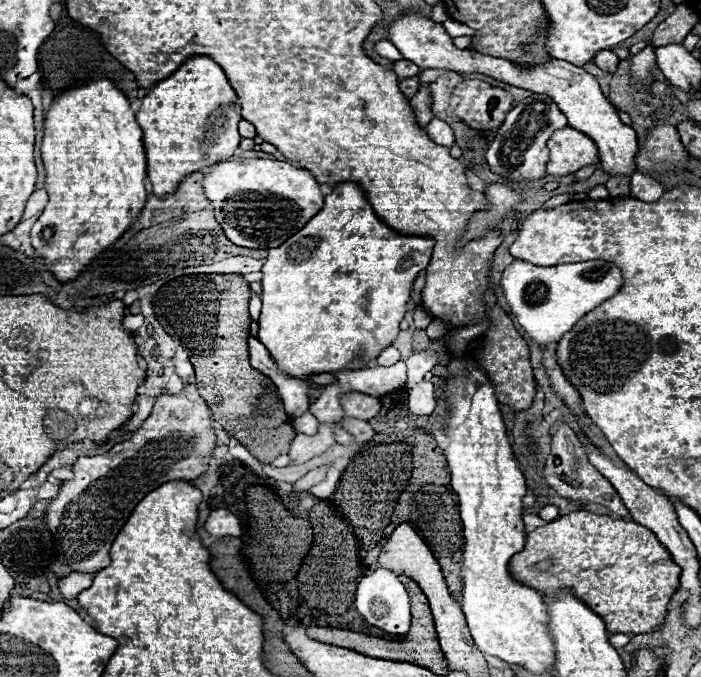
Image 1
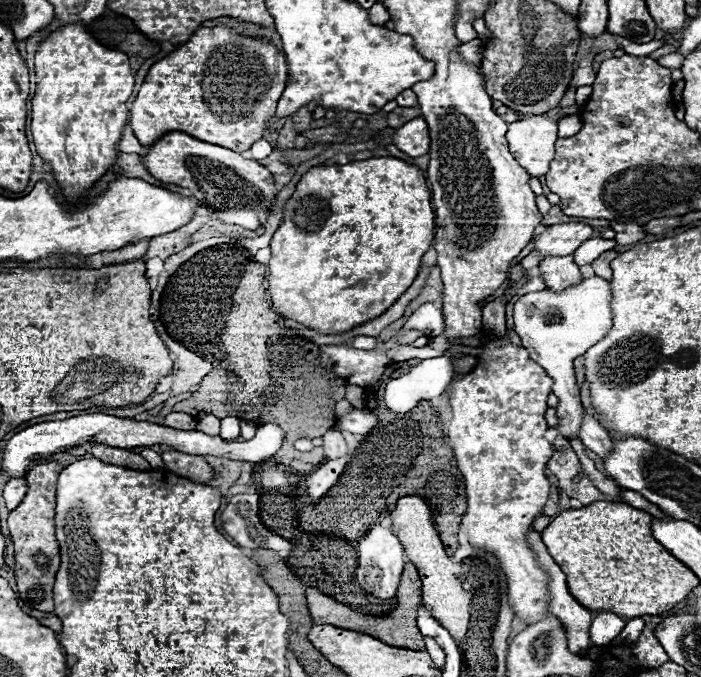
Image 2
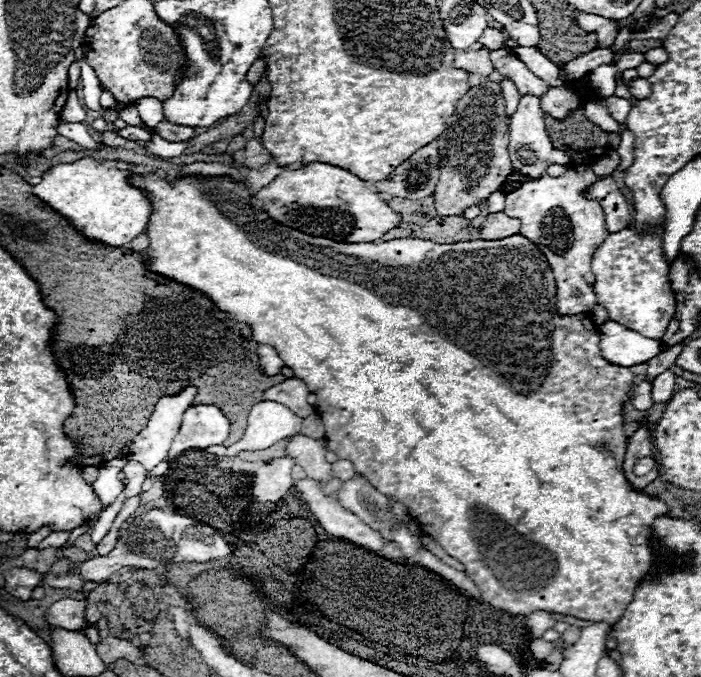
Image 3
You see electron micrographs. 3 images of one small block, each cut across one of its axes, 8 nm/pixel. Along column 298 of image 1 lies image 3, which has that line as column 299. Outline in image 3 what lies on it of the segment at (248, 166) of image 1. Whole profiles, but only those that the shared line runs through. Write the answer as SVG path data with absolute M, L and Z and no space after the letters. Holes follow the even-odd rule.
M312 162L298 170L286 168L274 182L264 186L254 196L262 202L262 208L276 222L292 226L296 230L304 230L312 236L328 236L340 242L380 240L402 220L402 216L394 212L380 198L380 194L372 190L370 184L344 168L322 162Z

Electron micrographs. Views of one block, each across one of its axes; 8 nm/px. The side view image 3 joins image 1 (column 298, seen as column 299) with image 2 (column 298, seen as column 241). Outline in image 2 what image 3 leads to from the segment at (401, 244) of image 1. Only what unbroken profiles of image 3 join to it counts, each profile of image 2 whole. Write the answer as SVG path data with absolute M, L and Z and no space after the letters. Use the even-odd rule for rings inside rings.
M382 156L382 158L368 158L368 160L354 160L348 164L318 164L314 168L310 168L302 180L296 186L296 192L292 194L292 198L286 202L284 206L284 216L282 216L282 224L276 230L274 238L272 238L272 258L268 262L268 292L270 292L270 300L272 306L284 314L286 318L298 320L304 326L316 328L322 334L338 334L338 332L346 332L358 324L364 324L368 320L374 320L376 316L384 314L414 282L414 278L418 276L420 270L420 258L424 256L424 252L430 248L432 240L434 240L434 212L432 212L432 192L426 186L426 176L424 172L416 166L410 164L406 160L394 158L394 156Z

